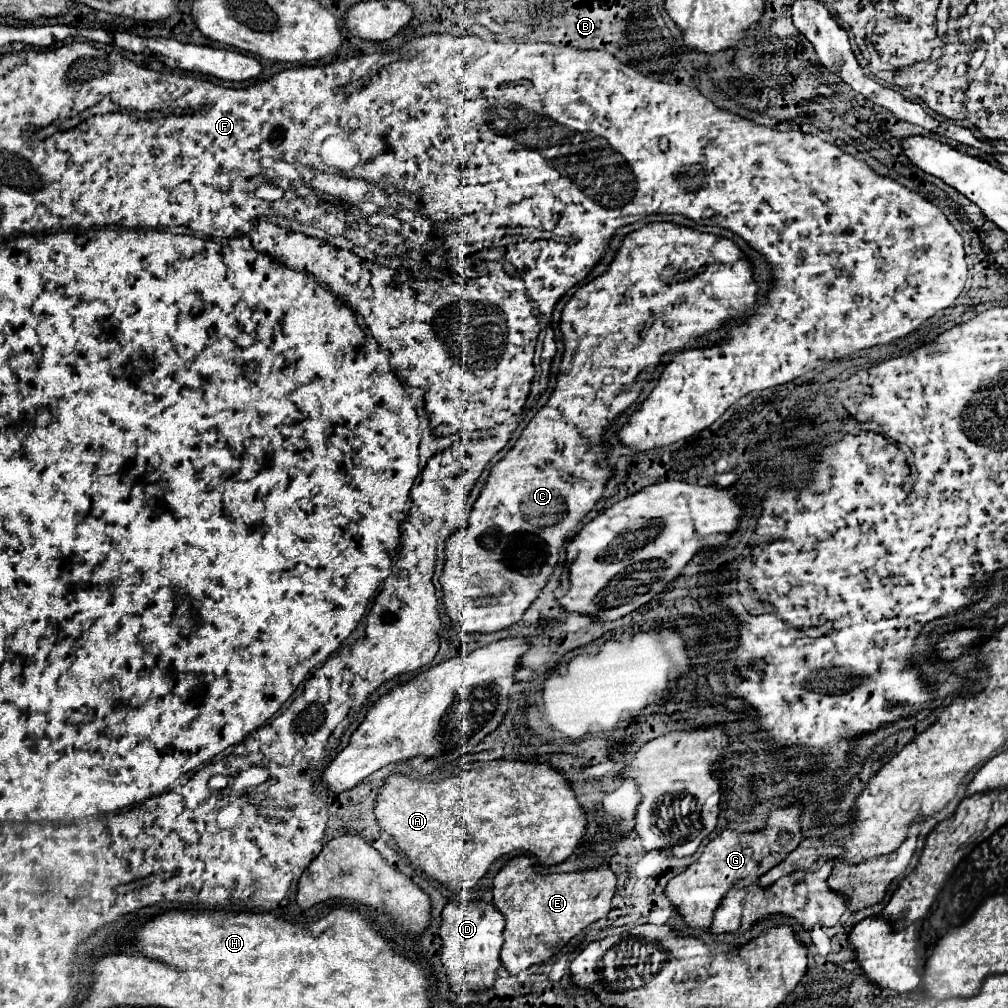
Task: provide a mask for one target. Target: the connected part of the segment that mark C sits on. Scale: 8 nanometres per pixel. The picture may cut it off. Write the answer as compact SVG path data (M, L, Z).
M670 222L646 224L626 236L608 272L576 290L562 312L560 330L566 350L556 390L526 426L516 446L492 468L472 508L468 528L456 530L446 542L446 564L440 576L442 602L456 632L464 636L488 634L520 622L552 574L552 568L544 570L542 566L556 566L567 534L594 508L612 474L606 462L608 448L602 444L604 430L636 402L662 354L690 346L692 340L720 328L730 316L752 308L756 290L750 260L732 240Z

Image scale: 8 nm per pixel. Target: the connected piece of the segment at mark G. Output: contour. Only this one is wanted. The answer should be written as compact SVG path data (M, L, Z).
M788 806L774 810L768 818L768 826L762 832L740 834L734 830L724 830L718 838L710 840L692 866L688 866L682 874L674 876L666 886L666 896L676 906L678 914L684 918L686 926L696 930L708 930L714 910L720 900L728 894L728 890L740 882L740 886L754 884L760 876L764 876L772 866L780 864L788 852L796 850L802 832L800 832L800 810L802 806Z

